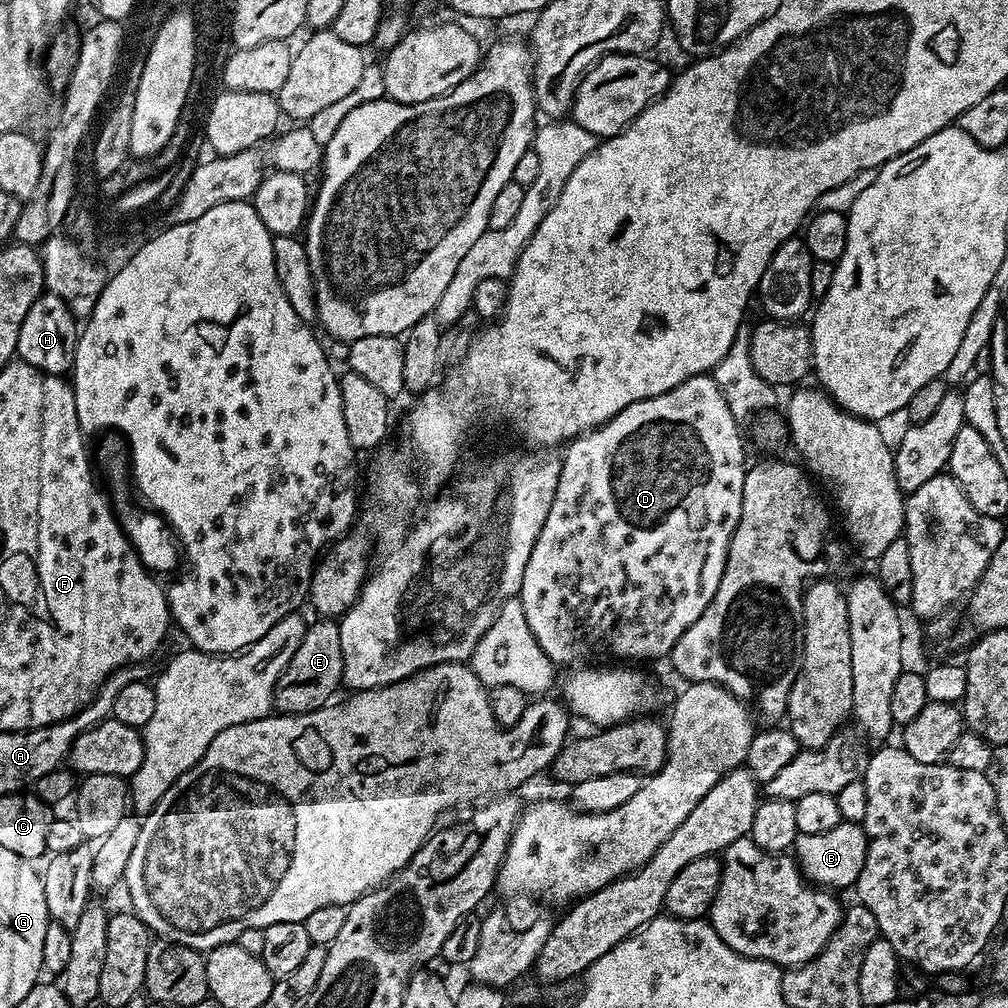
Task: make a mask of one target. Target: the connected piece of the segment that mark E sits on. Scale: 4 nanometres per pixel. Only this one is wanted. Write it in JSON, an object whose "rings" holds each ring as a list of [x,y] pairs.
{"rings":[[[316,618],[304,629],[304,637],[294,650],[294,658],[284,667],[276,683],[274,708],[277,713],[297,716],[325,707],[342,688],[342,638],[340,626],[332,618]]]}

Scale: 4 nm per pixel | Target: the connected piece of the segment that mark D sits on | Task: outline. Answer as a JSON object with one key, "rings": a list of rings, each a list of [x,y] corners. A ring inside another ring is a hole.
{"rings":[[[705,374],[695,376],[678,386],[674,386],[674,390],[666,390],[666,394],[658,394],[654,398],[646,398],[642,402],[634,402],[630,406],[626,406],[626,410],[614,414],[614,418],[610,418],[601,428],[595,428],[592,432],[585,432],[584,435],[576,437],[563,449],[558,490],[554,490],[554,506],[550,506],[550,514],[546,514],[546,522],[538,534],[538,542],[534,542],[530,562],[526,562],[526,574],[522,574],[522,586],[518,597],[522,602],[522,610],[526,614],[526,622],[530,626],[530,631],[533,632],[534,638],[538,638],[538,646],[542,646],[542,650],[551,658],[553,664],[557,666],[563,666],[563,664],[580,666],[591,661],[588,660],[591,656],[617,656],[620,659],[617,661],[620,662],[640,662],[636,660],[656,660],[659,656],[667,657],[671,653],[672,647],[678,642],[678,638],[682,638],[682,634],[686,634],[686,630],[690,630],[690,626],[694,626],[694,622],[698,622],[698,618],[702,618],[702,610],[706,610],[706,606],[710,606],[710,598],[714,598],[714,590],[718,590],[718,582],[722,582],[730,538],[734,534],[734,530],[738,526],[738,518],[742,514],[742,486],[744,485],[746,463],[744,464],[744,440],[740,437],[740,428],[741,425],[731,414],[730,407],[726,404],[717,382],[713,380],[711,375]]]}

